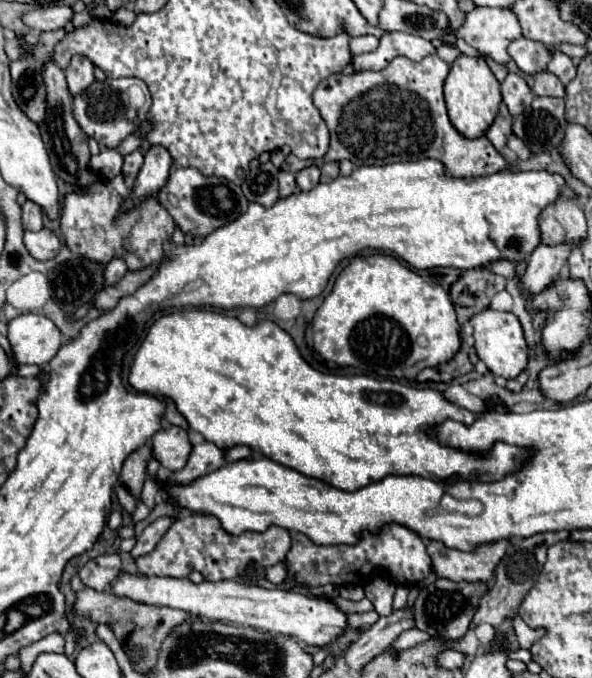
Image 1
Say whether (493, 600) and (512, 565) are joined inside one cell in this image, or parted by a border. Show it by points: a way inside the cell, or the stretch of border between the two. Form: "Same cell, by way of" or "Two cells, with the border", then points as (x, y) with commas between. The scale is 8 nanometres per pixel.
Same cell, by way of (501, 572)

